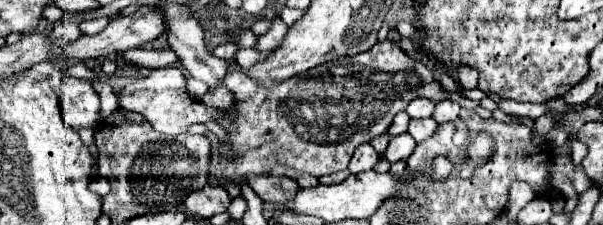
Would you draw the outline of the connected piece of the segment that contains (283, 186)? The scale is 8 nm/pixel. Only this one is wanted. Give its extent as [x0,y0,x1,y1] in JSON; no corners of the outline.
[248,176,300,202]

